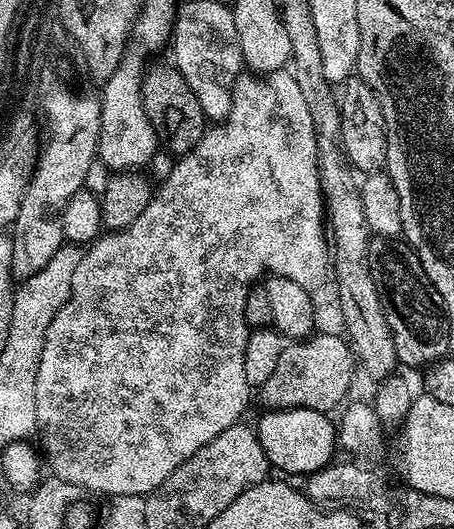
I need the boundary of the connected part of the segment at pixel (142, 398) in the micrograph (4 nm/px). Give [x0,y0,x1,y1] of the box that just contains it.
[36,70,332,497]

